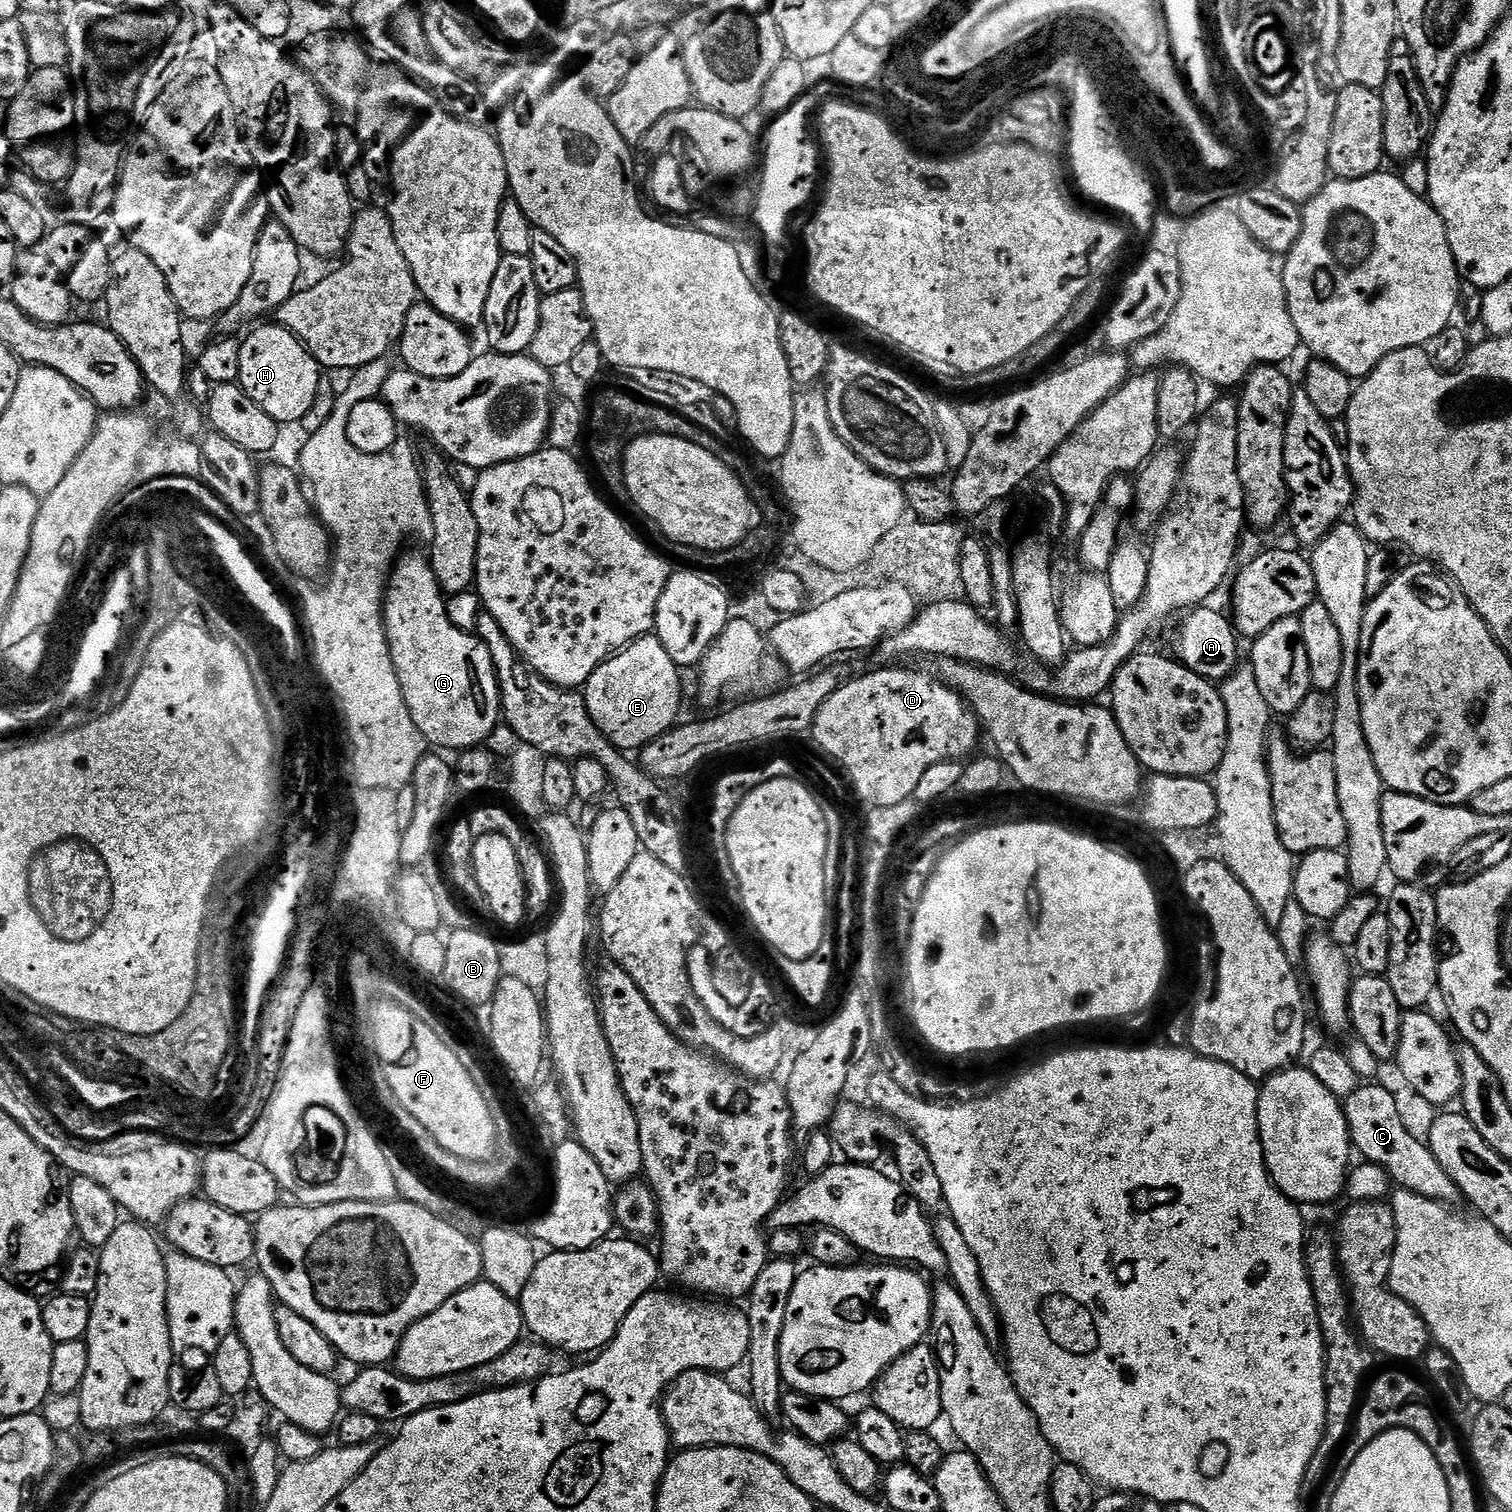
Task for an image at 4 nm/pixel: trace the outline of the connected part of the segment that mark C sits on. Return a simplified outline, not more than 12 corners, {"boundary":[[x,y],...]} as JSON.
{"boundary":[[1390,1091],[1343,1101],[1352,1146],[1399,1187],[1449,1206],[1458,1186]]}

